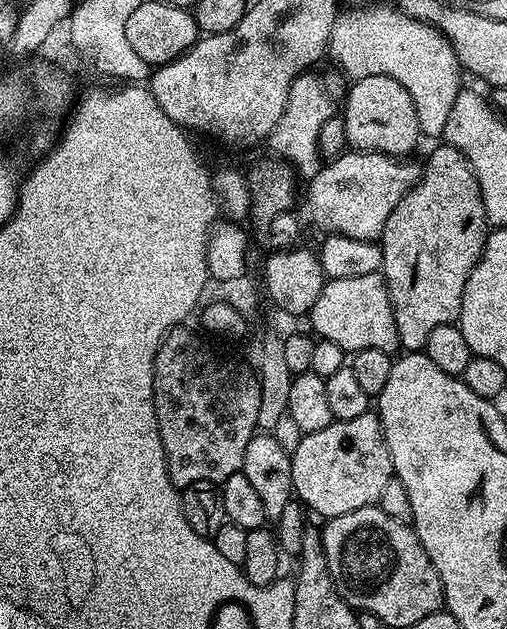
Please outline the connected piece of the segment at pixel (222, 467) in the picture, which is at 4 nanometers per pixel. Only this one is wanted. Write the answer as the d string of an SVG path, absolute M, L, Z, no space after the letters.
M188 328L169 330L154 360L154 408L162 448L168 453L168 475L177 488L199 482L223 484L244 468L246 444L258 430L259 380L251 369L243 370L224 358L219 358L202 339Z

